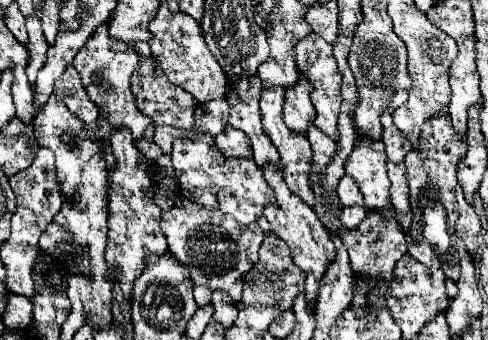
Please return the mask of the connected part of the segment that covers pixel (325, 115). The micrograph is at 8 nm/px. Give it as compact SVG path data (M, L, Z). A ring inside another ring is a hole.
M317 33L307 35L303 41L297 43L295 47L295 55L297 55L297 67L299 71L311 81L311 85L315 87L315 91L311 93L311 103L317 111L317 121L315 125L333 141L339 141L339 133L337 133L337 117L339 117L339 105L341 105L341 73L337 67L337 61L333 57L333 47L331 43L323 41L323 37Z

